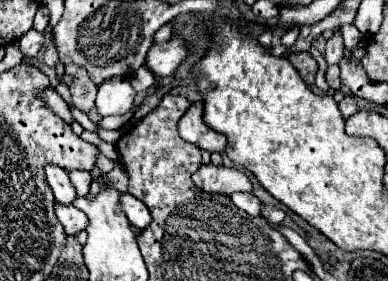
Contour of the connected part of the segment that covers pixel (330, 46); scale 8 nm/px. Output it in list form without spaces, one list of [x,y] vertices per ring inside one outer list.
[[[338,30],[334,32],[334,36],[326,42],[326,62],[328,64],[338,64],[340,58],[344,58],[344,48],[338,48],[338,44],[342,44],[342,38],[338,34]]]

